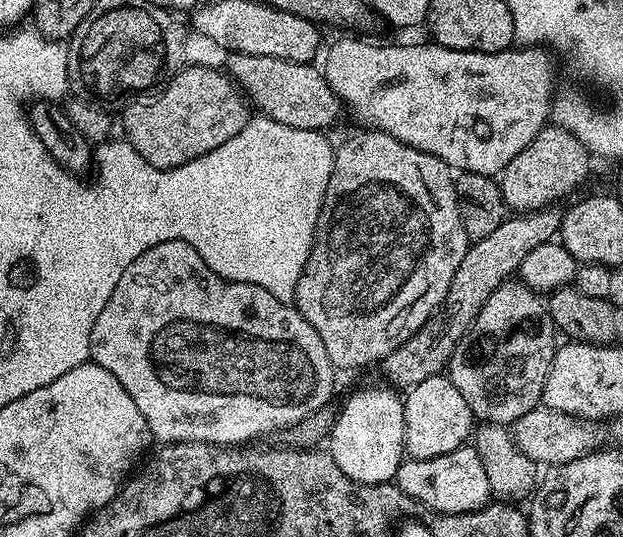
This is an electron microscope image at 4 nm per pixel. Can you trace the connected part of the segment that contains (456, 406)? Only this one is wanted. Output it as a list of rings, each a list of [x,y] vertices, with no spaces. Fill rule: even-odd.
[[[446,375],[416,383],[416,387],[405,394],[402,406],[407,458],[436,459],[436,455],[448,455],[448,451],[463,448],[476,428],[474,412],[468,407],[464,395],[460,395],[456,383],[452,383]]]

